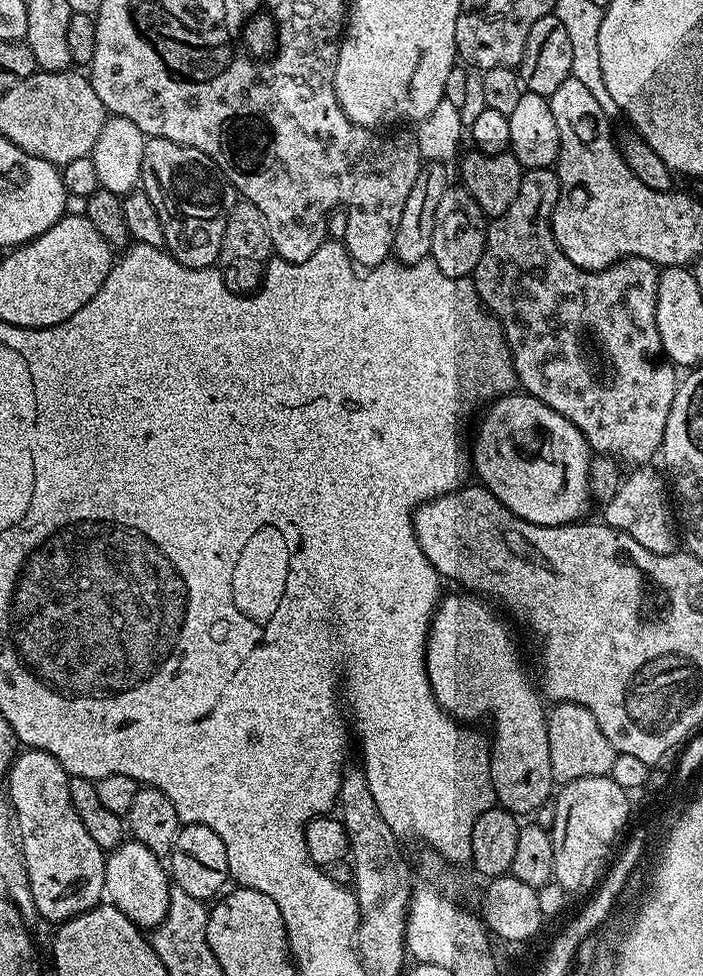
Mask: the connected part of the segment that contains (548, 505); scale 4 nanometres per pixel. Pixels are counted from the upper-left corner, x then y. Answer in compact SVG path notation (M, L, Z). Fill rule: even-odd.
M509 394L501 396L487 405L484 417L476 428L476 441L470 444L470 464L481 485L487 488L502 506L506 506L514 515L522 517L526 522L534 522L538 526L558 526L574 524L585 519L584 511L590 505L588 494L588 475L590 462L594 455L588 447L586 438L558 410L550 410L538 398L527 394Z

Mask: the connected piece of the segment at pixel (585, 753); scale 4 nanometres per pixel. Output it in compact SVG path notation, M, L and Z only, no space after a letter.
M559 702L551 705L546 716L548 729L546 738L550 742L550 770L553 781L563 786L578 778L609 775L614 766L617 752L610 742L606 742L606 734L594 722L594 714L586 706L578 706L574 702Z

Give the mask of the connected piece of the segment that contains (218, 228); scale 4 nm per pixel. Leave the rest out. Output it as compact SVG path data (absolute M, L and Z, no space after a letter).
M153 136L144 141L140 184L142 191L157 211L164 235L163 247L166 251L187 268L213 267L220 259L222 234L228 217L226 203L224 204L226 181L216 169L216 163L206 154L202 154L202 150L194 150L190 146L182 146L178 142L170 142L166 138Z

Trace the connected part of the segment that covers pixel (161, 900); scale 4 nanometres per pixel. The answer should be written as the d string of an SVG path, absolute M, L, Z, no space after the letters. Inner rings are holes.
M128 838L107 853L104 865L104 895L107 903L122 910L122 914L126 914L126 918L130 918L130 922L142 930L157 928L162 918L166 918L166 910L170 906L170 872L165 861L146 850L142 842Z

